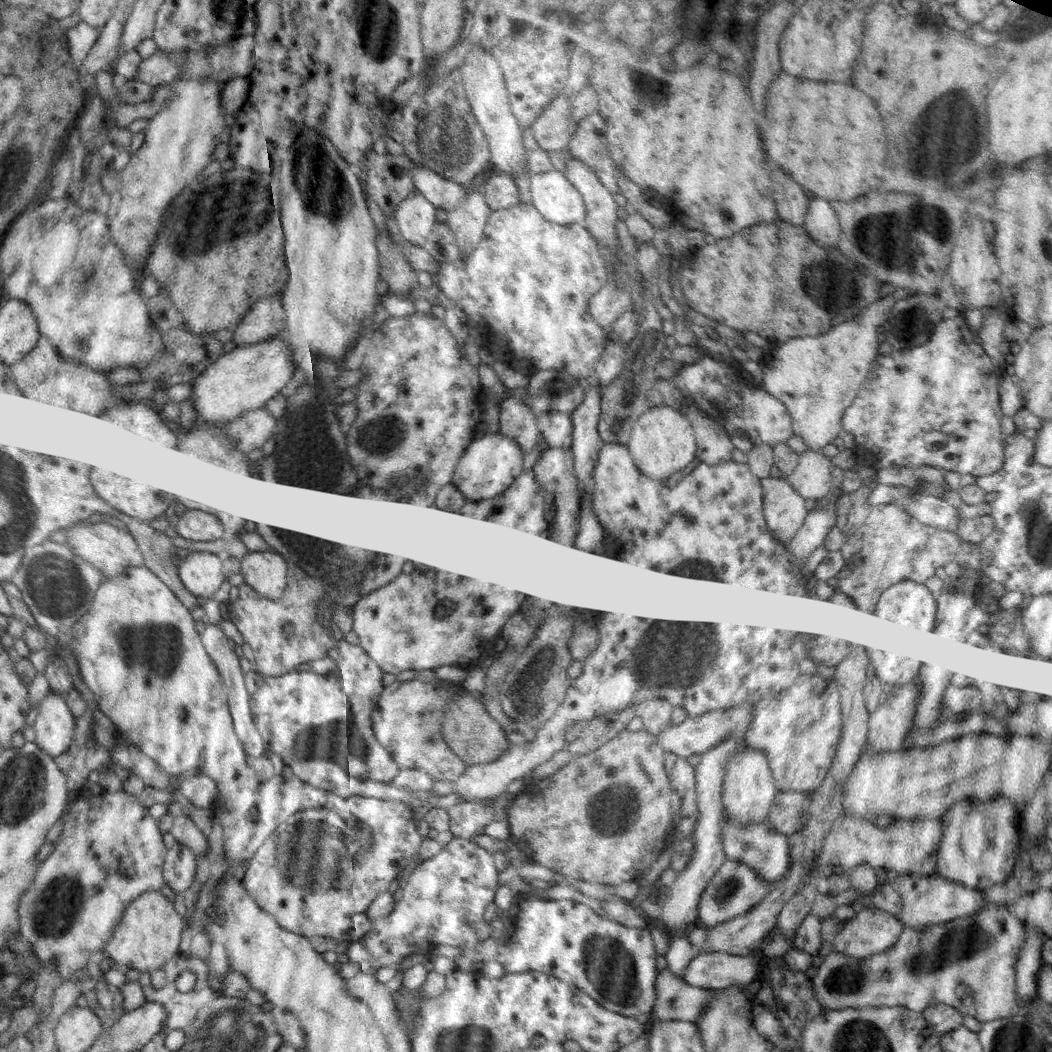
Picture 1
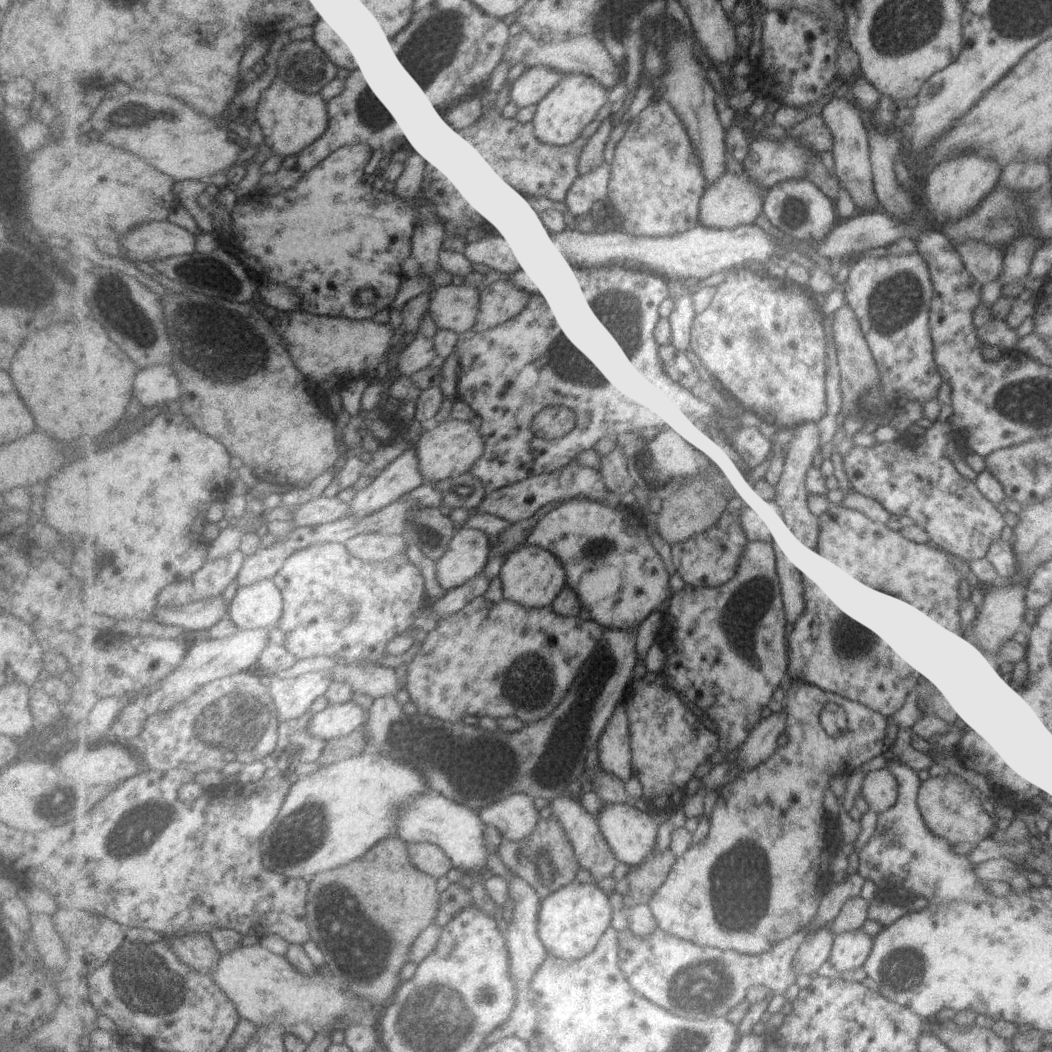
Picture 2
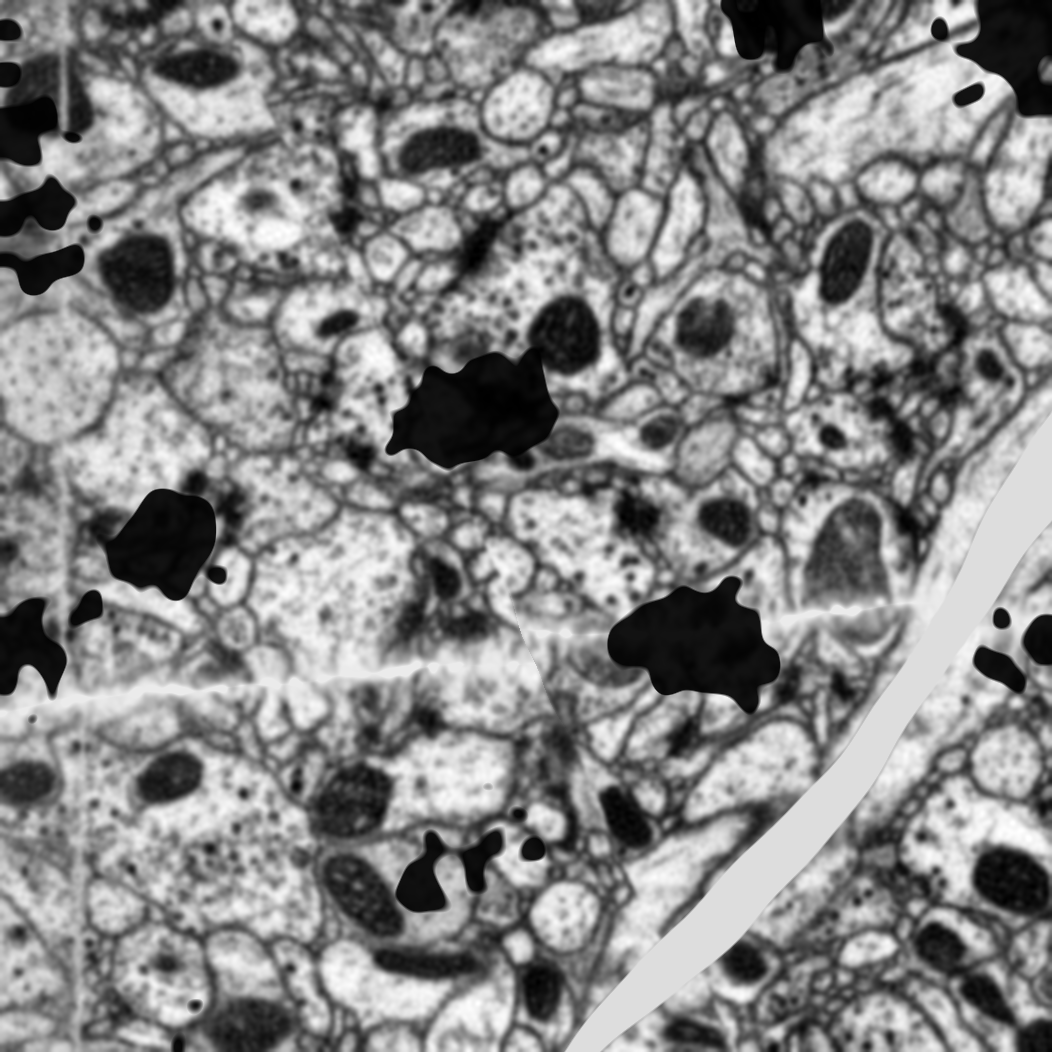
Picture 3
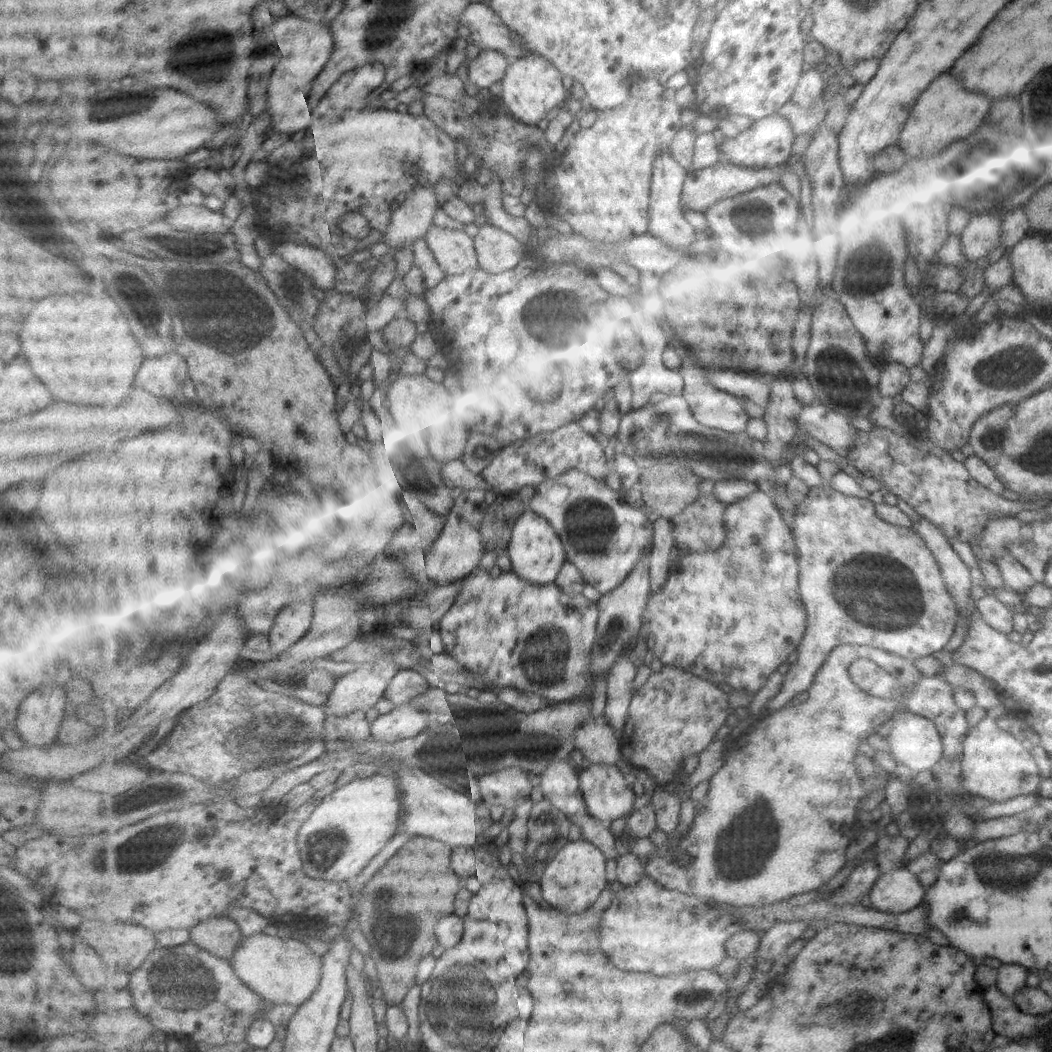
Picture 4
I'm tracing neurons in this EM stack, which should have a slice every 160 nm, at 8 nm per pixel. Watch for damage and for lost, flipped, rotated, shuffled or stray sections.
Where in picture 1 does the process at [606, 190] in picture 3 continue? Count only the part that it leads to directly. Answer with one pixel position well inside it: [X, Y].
[703, 734]

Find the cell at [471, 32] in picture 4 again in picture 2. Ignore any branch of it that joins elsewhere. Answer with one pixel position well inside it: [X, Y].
[585, 54]

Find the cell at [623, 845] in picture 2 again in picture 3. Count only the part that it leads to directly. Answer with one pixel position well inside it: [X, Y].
[653, 796]

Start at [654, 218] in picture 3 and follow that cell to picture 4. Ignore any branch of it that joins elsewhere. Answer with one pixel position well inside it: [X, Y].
[703, 188]

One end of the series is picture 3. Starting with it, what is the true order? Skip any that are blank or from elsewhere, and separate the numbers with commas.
3, 1, 2, 4

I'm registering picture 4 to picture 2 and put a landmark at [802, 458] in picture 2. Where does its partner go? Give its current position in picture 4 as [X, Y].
[785, 429]

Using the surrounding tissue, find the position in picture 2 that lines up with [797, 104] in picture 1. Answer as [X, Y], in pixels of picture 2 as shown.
[57, 419]

